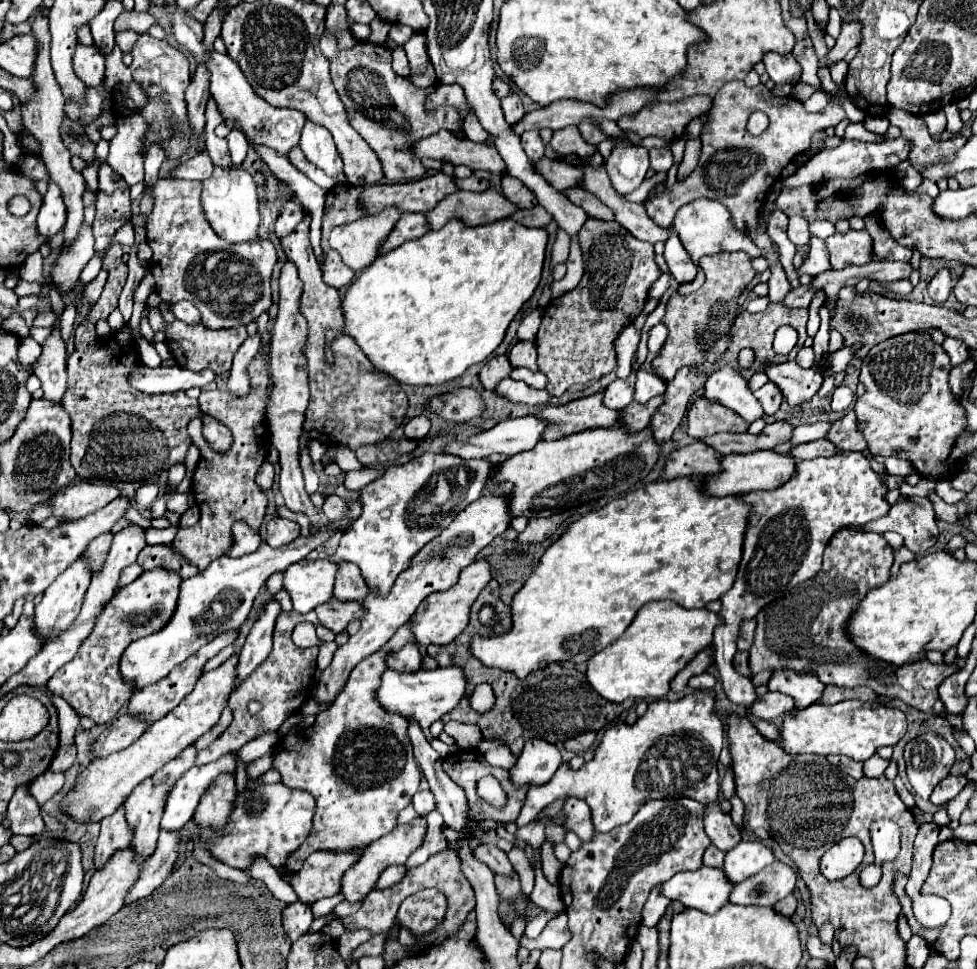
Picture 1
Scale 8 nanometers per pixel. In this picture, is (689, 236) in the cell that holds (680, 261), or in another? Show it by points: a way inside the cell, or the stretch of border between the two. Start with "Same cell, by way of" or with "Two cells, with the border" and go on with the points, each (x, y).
Two cells, with the border (671, 228), (674, 232), (677, 232), (682, 246), (686, 248), (698, 268), (697, 278), (692, 283), (679, 285)

